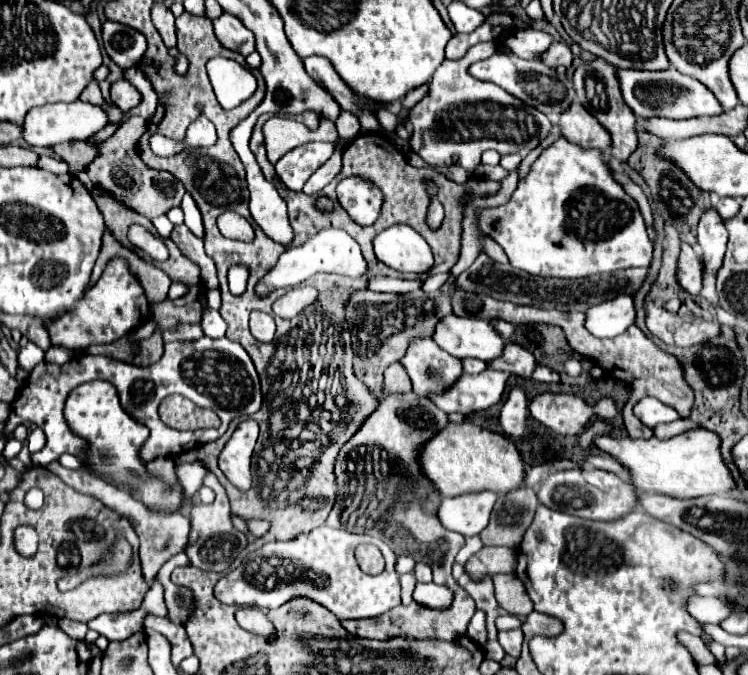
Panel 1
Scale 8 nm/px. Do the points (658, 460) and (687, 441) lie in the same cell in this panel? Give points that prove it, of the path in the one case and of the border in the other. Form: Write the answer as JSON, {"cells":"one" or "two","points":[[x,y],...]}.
{"cells":"one","points":[[673,457]]}

